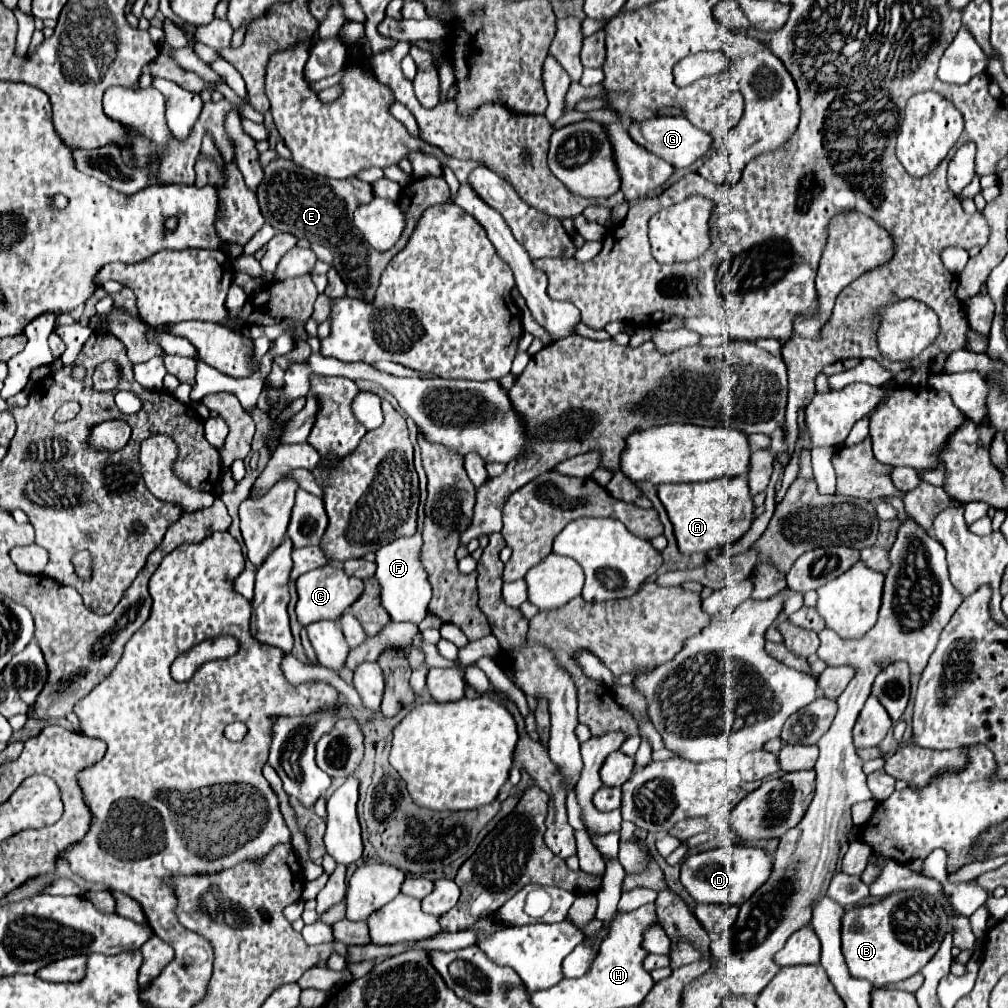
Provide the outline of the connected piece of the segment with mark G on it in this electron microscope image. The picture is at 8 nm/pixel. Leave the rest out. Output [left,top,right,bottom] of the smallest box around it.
[627,118,711,168]

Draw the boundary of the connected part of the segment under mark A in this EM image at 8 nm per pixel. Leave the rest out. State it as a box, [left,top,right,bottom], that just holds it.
[657,478,753,554]

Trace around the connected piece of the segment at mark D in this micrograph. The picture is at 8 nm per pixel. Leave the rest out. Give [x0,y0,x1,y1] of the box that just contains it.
[681,848,771,906]

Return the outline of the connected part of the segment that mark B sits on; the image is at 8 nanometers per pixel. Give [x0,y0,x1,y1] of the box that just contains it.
[841,890,949,988]

